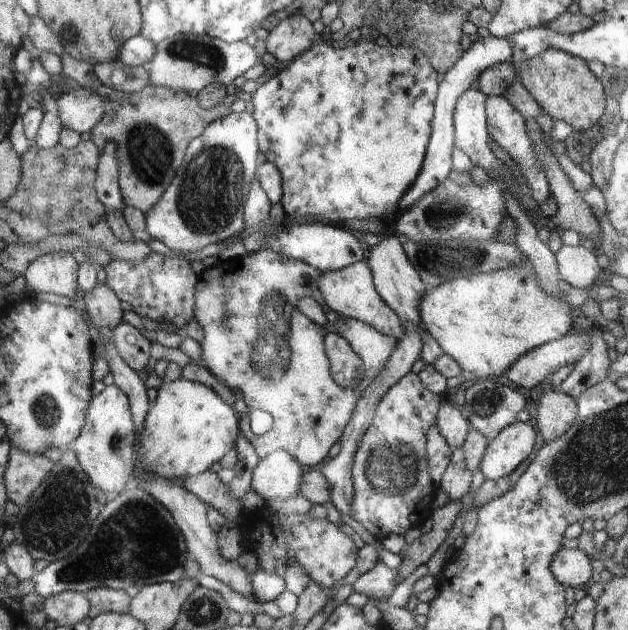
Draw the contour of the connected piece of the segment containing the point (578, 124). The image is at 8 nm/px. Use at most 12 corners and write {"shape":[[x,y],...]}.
{"shape":[[547,49],[518,80],[553,120],[577,131],[605,111],[603,85],[579,56]]}

